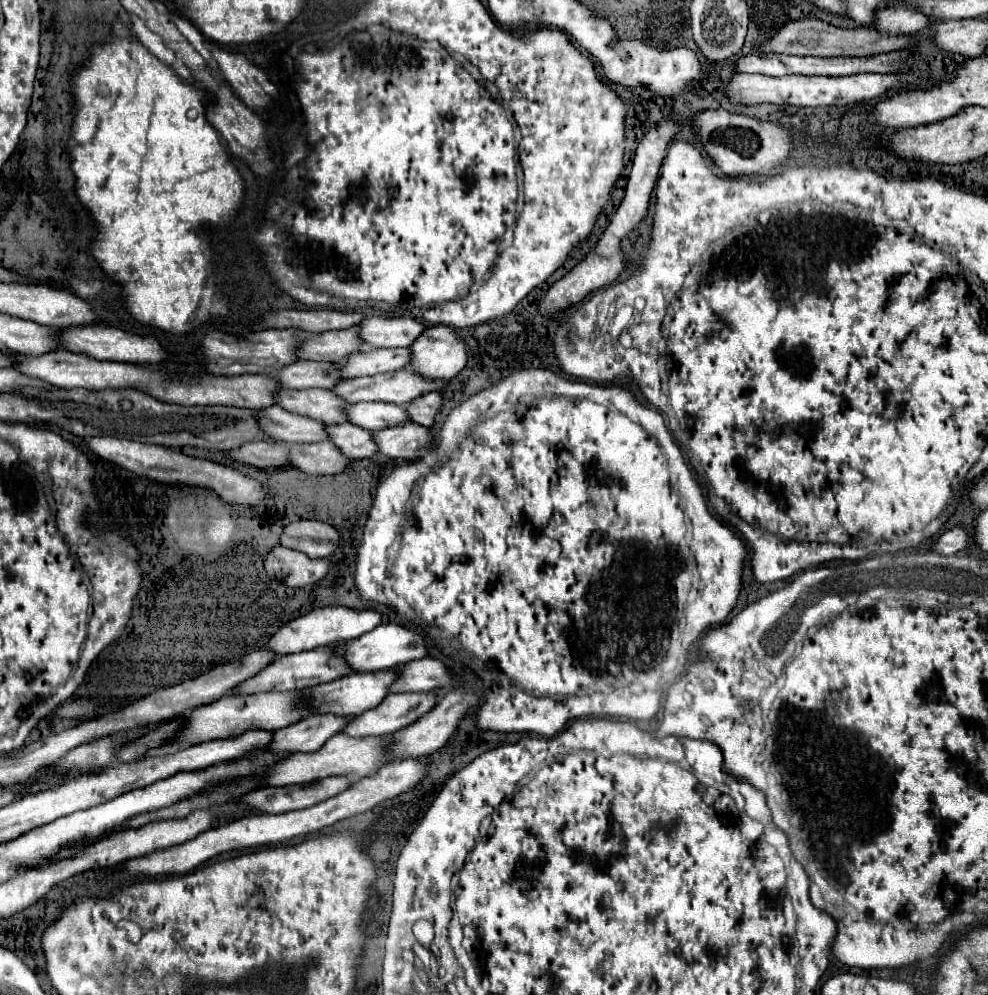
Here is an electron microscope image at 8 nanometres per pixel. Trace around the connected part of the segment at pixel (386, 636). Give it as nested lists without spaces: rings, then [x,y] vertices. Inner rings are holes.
[[[382,623],[374,631],[358,637],[354,641],[342,643],[338,651],[346,657],[346,661],[352,665],[352,669],[362,673],[362,671],[392,669],[396,665],[406,665],[406,661],[424,659],[428,655],[428,645],[426,645],[426,639],[420,633],[416,633],[414,629],[402,627],[400,623]]]

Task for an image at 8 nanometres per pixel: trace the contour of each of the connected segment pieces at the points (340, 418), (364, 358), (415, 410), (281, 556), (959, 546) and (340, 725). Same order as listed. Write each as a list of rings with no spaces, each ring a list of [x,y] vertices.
[[[282,389],[276,395],[276,403],[290,413],[312,417],[326,425],[338,425],[338,423],[348,421],[348,417],[344,417],[344,409],[348,407],[348,401],[344,401],[342,397],[336,397],[336,393],[332,391],[324,391],[324,389],[286,391]]]
[[[366,349],[356,353],[344,365],[344,377],[372,377],[378,373],[392,373],[410,365],[410,349]]]
[[[428,393],[428,395],[414,399],[408,405],[408,415],[414,423],[424,425],[424,427],[432,427],[440,409],[442,409],[442,395],[440,393]]]
[[[278,545],[266,555],[264,567],[270,577],[280,579],[288,587],[304,587],[324,579],[330,571],[330,559],[310,559],[300,551]]]
[[[958,525],[958,527],[946,531],[938,539],[938,543],[934,545],[934,551],[942,553],[942,555],[954,555],[954,553],[964,551],[968,547],[968,543],[970,543],[970,533],[962,525]]]
[[[332,713],[312,715],[296,725],[274,731],[274,741],[270,749],[300,753],[318,751],[328,741],[328,737],[344,731],[344,725],[348,725],[348,721],[352,721],[352,717],[332,717]]]

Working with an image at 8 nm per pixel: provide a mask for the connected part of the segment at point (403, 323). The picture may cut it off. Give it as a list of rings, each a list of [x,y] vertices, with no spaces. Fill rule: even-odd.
[[[370,315],[368,321],[360,323],[364,341],[374,347],[410,347],[424,329],[428,329],[428,325],[412,317]]]

